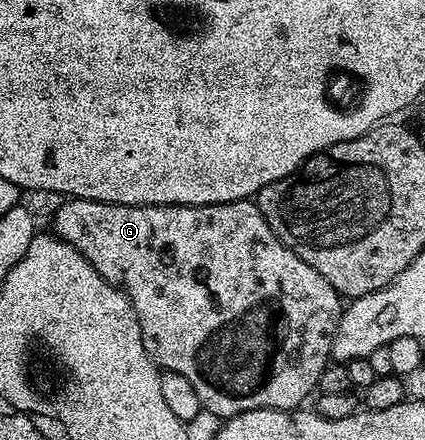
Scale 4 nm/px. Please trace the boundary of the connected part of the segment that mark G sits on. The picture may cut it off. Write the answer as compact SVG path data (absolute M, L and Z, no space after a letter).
M67 198L60 202L63 203L55 210L55 237L77 248L77 252L81 252L85 260L89 260L89 264L97 268L105 281L126 294L133 312L137 314L137 324L141 324L141 340L145 344L145 352L156 366L185 376L185 380L193 384L193 392L197 392L204 410L215 413L222 420L250 410L294 410L302 407L306 403L303 401L316 393L321 372L332 361L331 345L345 306L329 280L325 280L325 276L321 276L317 268L305 264L301 256L294 254L275 235L254 201L222 202L212 206L122 206L84 198Z

